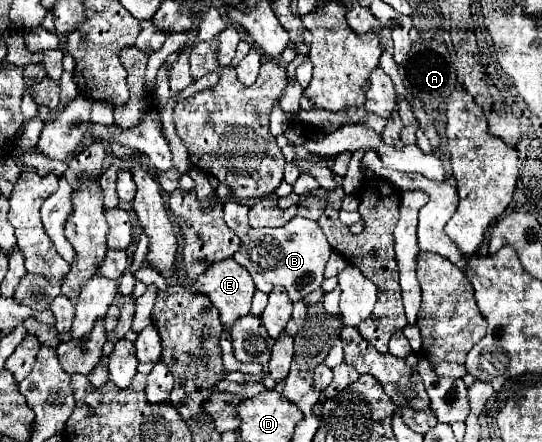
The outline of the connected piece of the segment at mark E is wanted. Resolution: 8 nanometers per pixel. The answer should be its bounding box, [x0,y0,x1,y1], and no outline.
[194,258,254,326]

